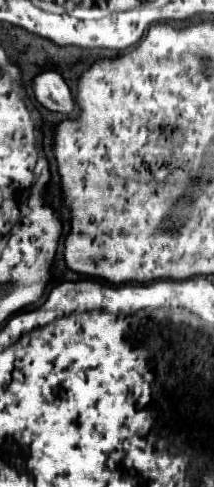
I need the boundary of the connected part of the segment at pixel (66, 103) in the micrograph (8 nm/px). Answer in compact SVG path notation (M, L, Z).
M39 73L33 83L35 99L47 107L49 111L61 113L65 117L71 117L75 113L75 101L71 97L71 89L63 81L59 73Z

